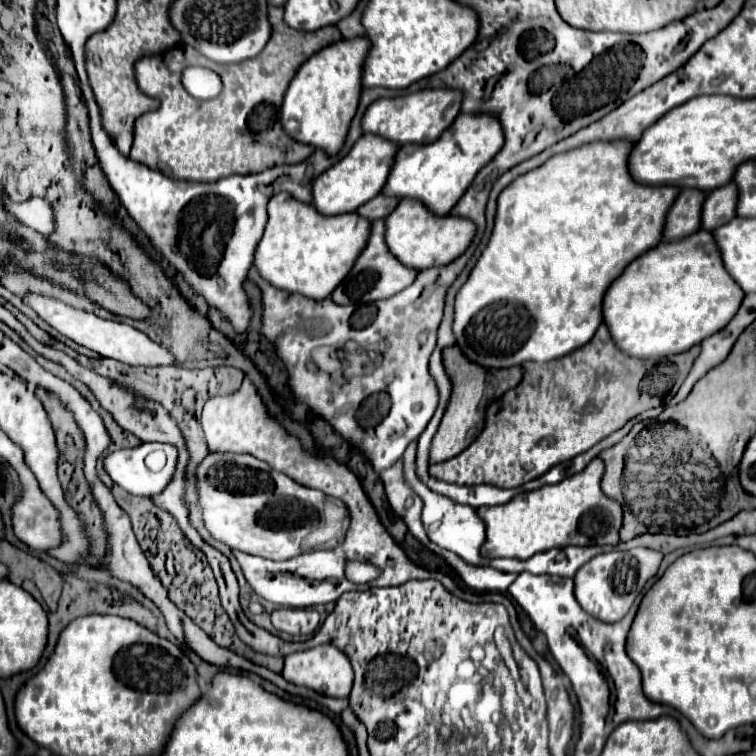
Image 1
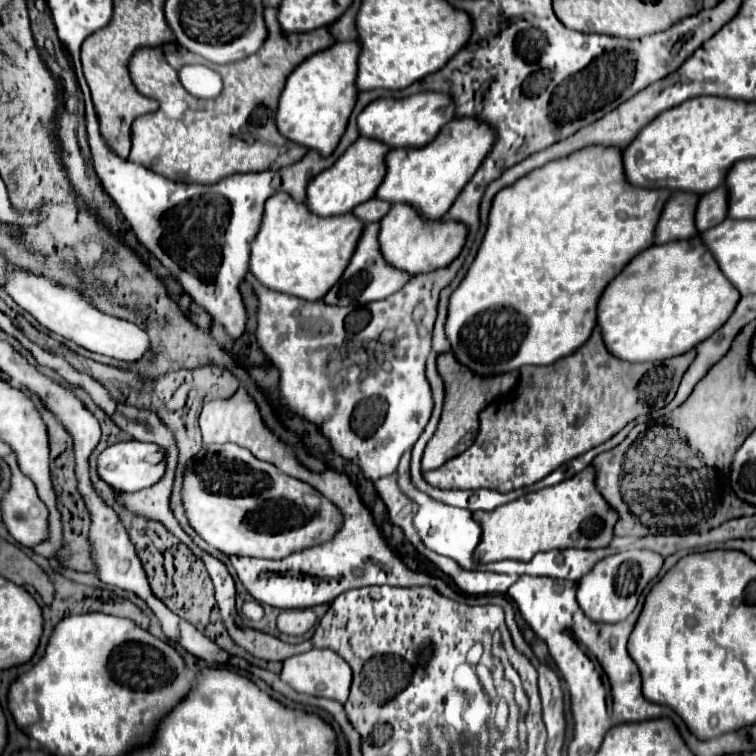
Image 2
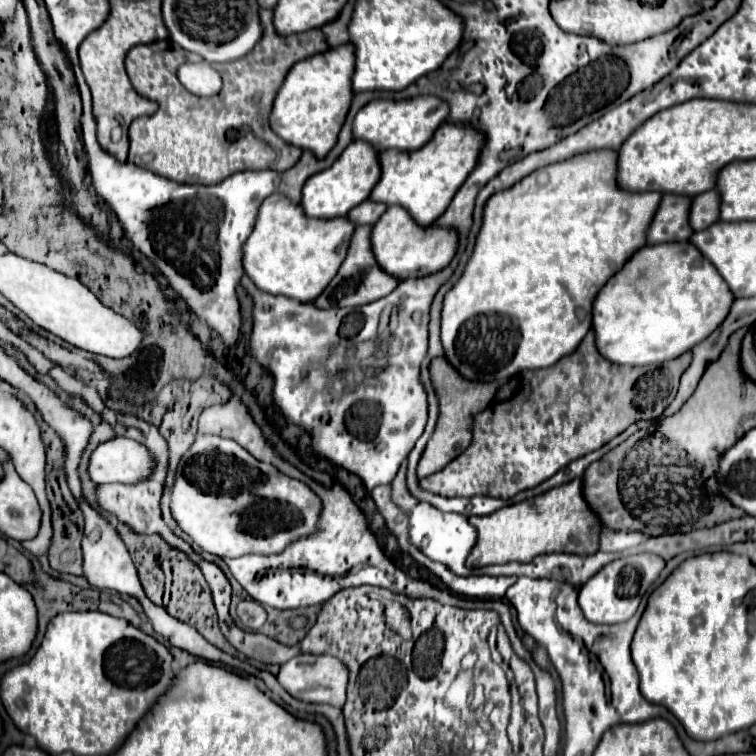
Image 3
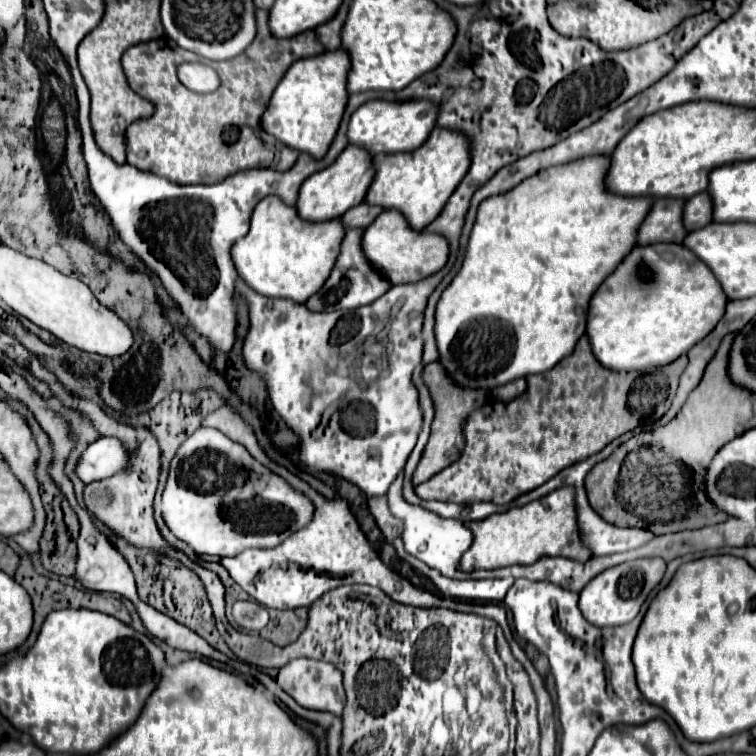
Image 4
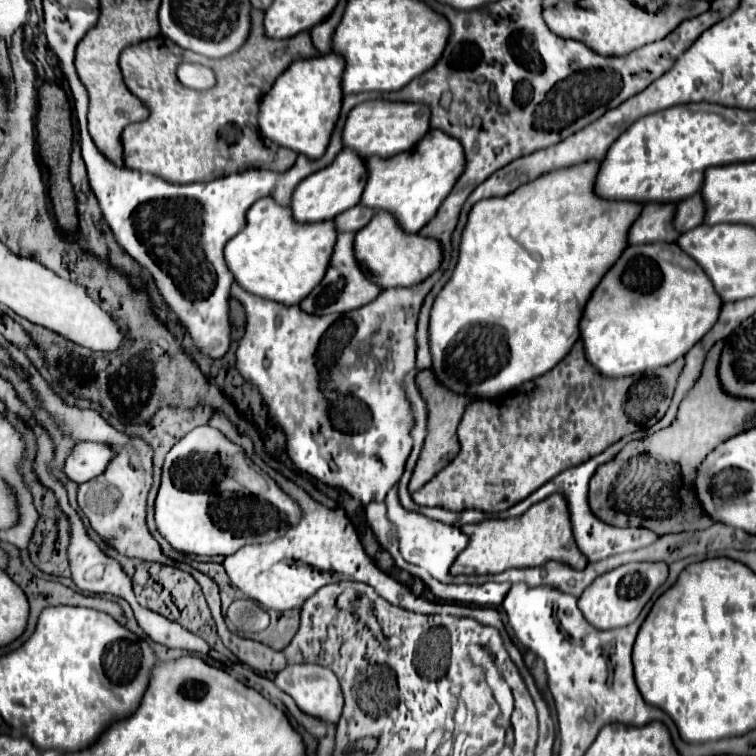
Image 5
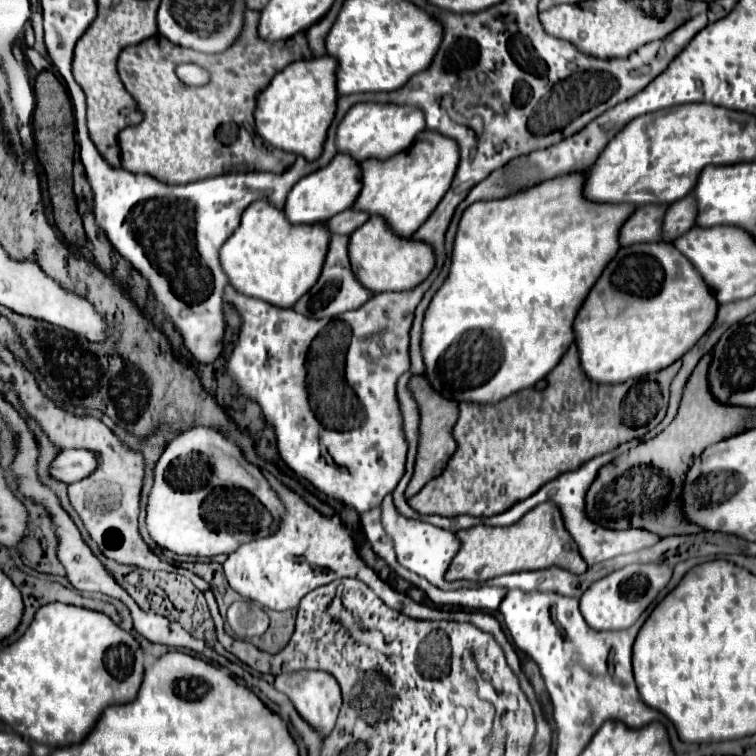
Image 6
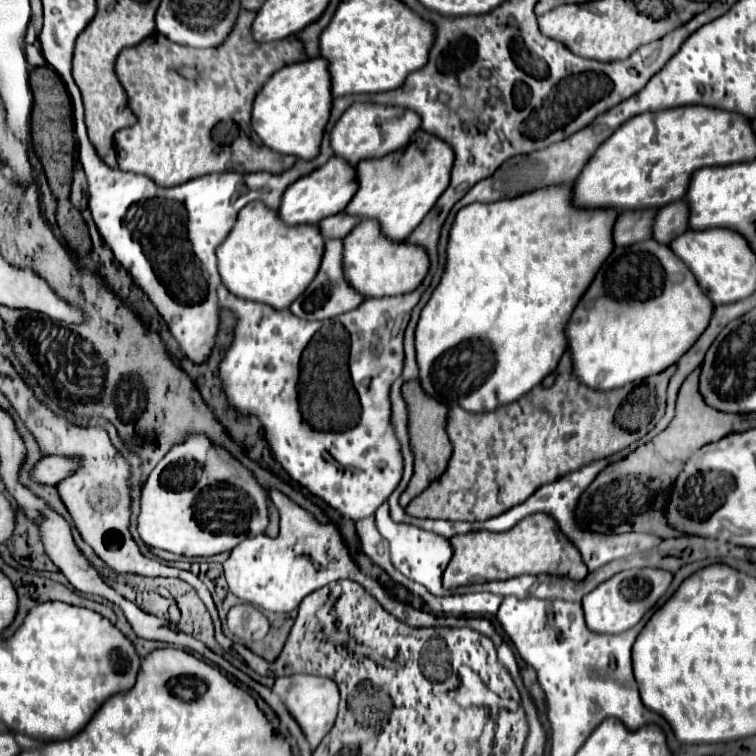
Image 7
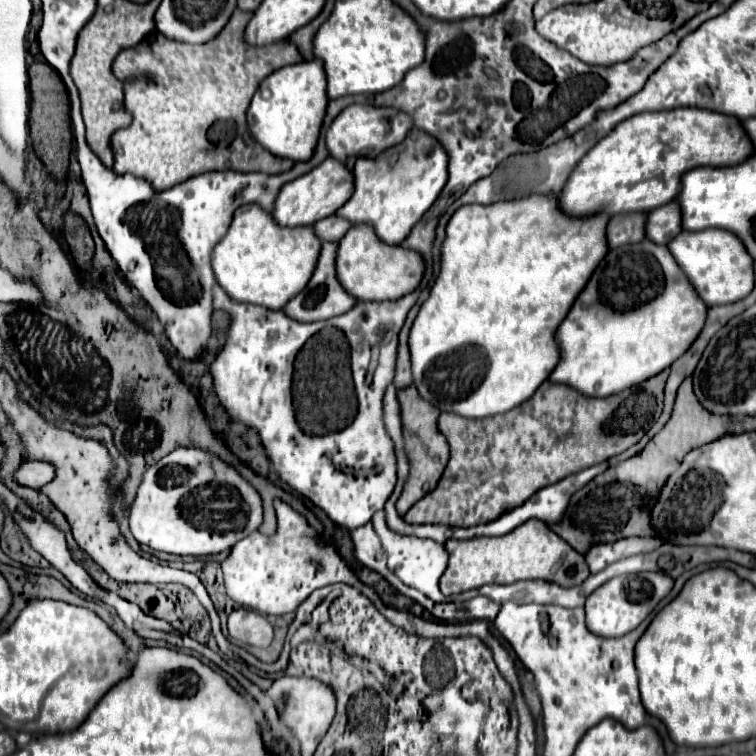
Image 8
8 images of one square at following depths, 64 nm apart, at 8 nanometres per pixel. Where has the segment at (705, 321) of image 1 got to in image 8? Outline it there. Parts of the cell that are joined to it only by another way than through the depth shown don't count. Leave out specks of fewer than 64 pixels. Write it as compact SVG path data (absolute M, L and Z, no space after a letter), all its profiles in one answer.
M646 238L634 246L630 244L614 248L598 264L590 282L560 324L556 332L560 362L548 380L568 384L582 394L602 398L636 386L666 370L690 348L704 326L706 312L708 306L704 306L704 300L696 296L696 290L692 290L692 284L688 284L688 278L684 272L680 272L680 266L676 260L672 260L672 254L666 246L652 244L652 240Z

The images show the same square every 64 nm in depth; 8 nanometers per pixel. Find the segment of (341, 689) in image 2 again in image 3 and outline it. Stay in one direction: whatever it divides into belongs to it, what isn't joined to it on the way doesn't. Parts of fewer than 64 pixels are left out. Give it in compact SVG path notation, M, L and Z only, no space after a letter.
M300 654L292 660L284 662L278 674L278 682L296 698L306 702L326 702L336 708L342 708L346 702L346 686L348 686L348 668L344 662L336 660L334 656L314 656L314 654Z

